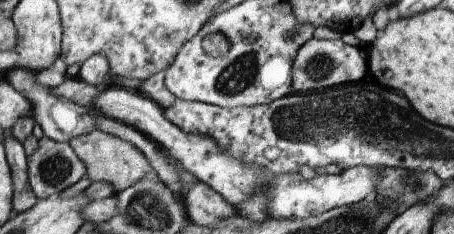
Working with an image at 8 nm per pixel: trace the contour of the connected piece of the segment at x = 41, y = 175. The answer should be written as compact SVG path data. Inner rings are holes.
M47 137L38 140L39 146L26 157L28 160L28 181L38 200L59 195L66 188L79 182L87 172L87 165L70 143L58 143Z

